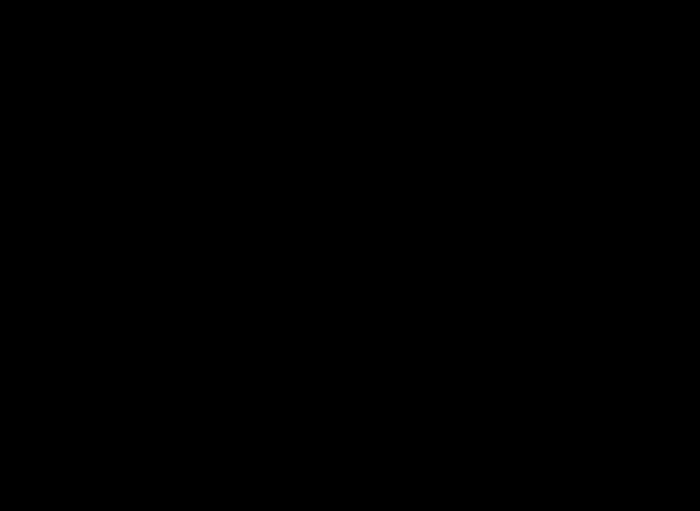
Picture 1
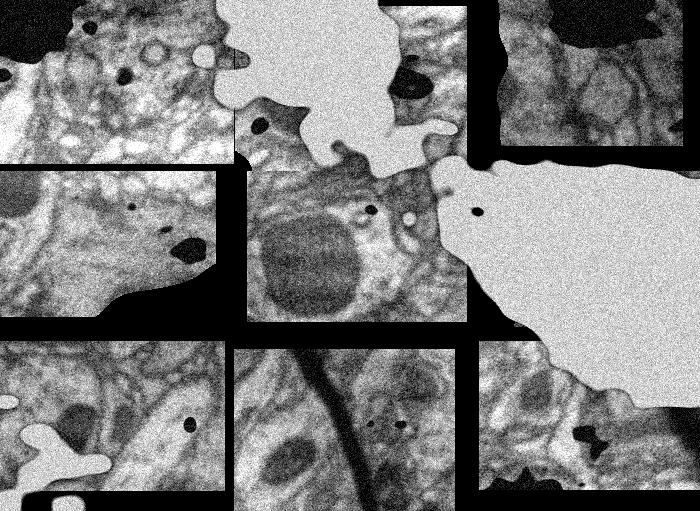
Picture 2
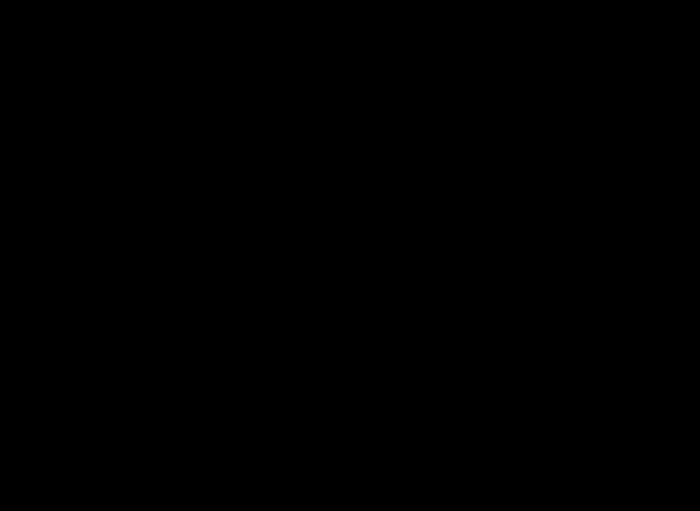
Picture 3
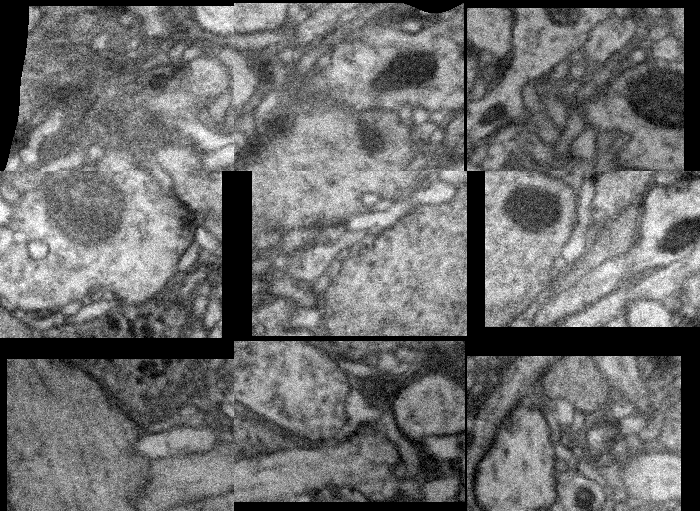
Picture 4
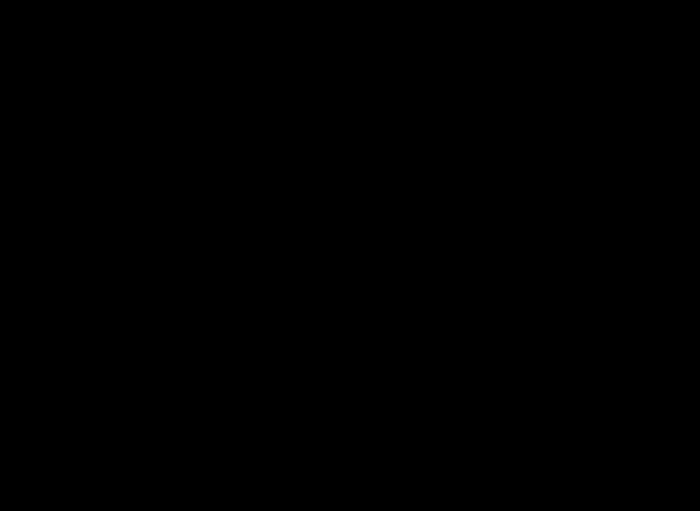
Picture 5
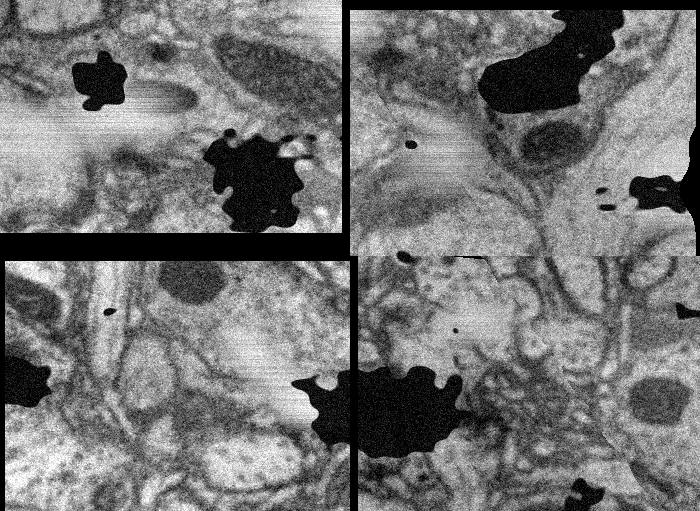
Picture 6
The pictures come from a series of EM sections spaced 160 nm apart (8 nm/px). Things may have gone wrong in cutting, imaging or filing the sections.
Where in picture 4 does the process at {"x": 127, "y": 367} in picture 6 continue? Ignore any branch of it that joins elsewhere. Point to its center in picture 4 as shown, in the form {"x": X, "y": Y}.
{"x": 574, "y": 378}

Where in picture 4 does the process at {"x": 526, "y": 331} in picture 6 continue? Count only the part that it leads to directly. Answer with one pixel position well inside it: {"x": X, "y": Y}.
{"x": 488, "y": 26}

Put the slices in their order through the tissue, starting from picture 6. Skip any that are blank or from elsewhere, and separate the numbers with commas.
6, 4, 2

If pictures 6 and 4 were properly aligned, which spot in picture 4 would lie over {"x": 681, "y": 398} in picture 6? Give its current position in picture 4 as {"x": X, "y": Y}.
{"x": 354, "y": 129}

